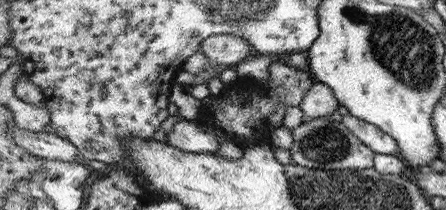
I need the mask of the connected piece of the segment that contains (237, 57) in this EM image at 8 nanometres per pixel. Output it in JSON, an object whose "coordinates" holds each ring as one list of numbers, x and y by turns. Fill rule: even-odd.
{"coordinates":[[213,35,201,43,200,50,214,65,233,65,255,55,247,39,237,35]]}

